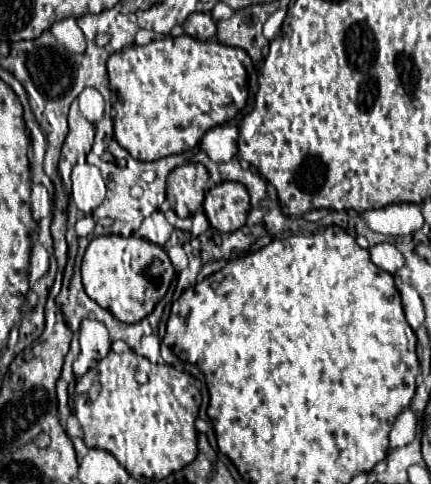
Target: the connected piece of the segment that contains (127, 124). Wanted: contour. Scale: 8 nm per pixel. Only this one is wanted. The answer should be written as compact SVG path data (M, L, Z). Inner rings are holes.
M167 35L165 39L155 39L149 45L141 45L141 47L131 45L131 47L125 47L125 49L113 53L107 60L107 72L109 87L111 87L111 93L113 93L113 109L115 109L115 119L113 119L115 139L119 141L119 145L123 149L127 149L139 161L157 161L157 159L193 149L201 141L201 137L207 129L231 121L237 115L237 111L245 105L245 101L247 101L247 64L252 64L252 60L247 57L247 53L243 49L229 47L229 45L223 45L219 41L199 41L199 39L193 39L189 35L181 35L181 37L169 37Z

